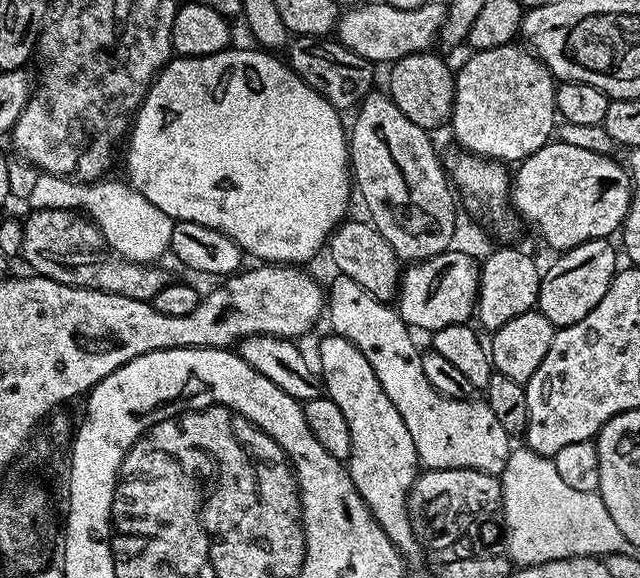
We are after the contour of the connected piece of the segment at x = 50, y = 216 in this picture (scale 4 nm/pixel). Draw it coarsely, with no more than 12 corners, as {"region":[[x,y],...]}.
{"region":[[68,208],[25,217],[21,259],[39,276],[153,301],[162,266],[111,248]]}

